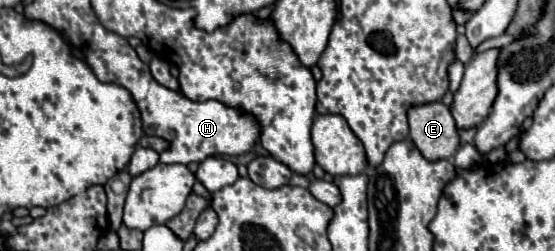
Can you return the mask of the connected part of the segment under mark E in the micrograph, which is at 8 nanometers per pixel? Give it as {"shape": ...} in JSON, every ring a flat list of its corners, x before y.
{"shape":[[428,102,408,110,410,138,428,160,452,158,458,148,458,130,450,108,442,102]]}

